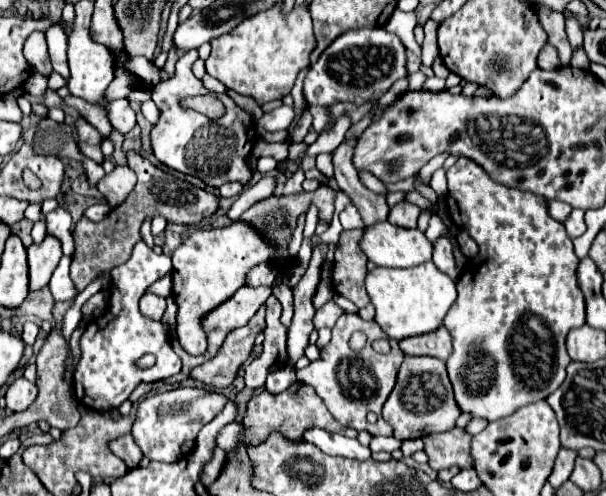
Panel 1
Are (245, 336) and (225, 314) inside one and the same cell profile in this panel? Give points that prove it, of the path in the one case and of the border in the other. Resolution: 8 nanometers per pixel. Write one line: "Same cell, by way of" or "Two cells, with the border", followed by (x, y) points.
Two cells, with the border (212, 359), (217, 355), (227, 334), (241, 326), (246, 326), (247, 322), (255, 315), (255, 312), (262, 305), (265, 305)

